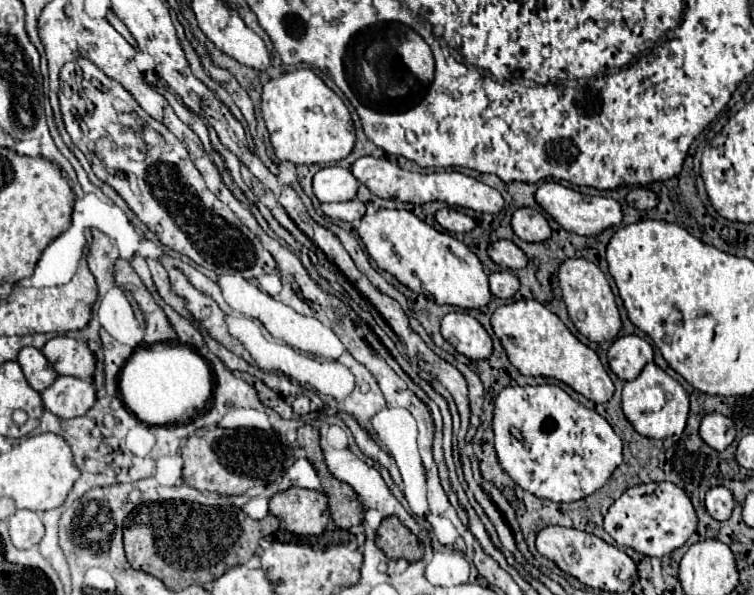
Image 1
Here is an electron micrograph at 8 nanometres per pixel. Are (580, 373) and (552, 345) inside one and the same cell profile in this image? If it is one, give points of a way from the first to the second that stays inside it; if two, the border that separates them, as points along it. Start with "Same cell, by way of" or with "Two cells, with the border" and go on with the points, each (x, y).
Same cell, by way of (568, 351), (555, 338)

